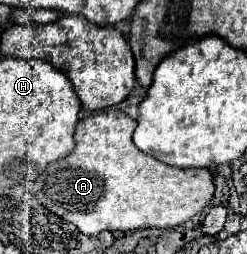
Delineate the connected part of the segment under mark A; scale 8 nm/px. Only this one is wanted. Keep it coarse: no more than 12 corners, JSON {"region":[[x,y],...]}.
{"region":[[117,108],[83,118],[35,196],[83,234],[179,226],[209,170],[133,144]]}

